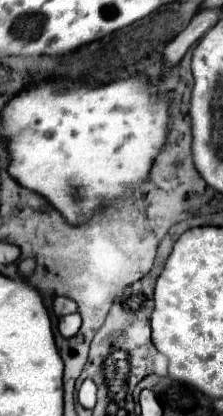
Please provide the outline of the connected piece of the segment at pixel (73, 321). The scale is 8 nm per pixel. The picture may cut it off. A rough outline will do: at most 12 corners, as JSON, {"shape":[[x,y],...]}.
{"shape":[[80,314],[60,318],[58,330],[70,338],[80,330]]}

